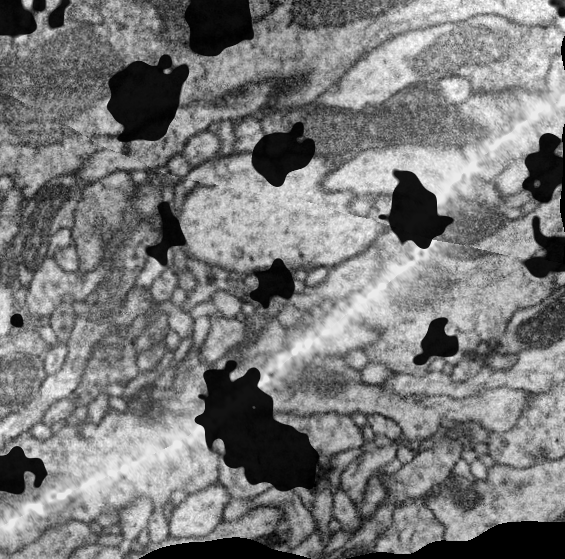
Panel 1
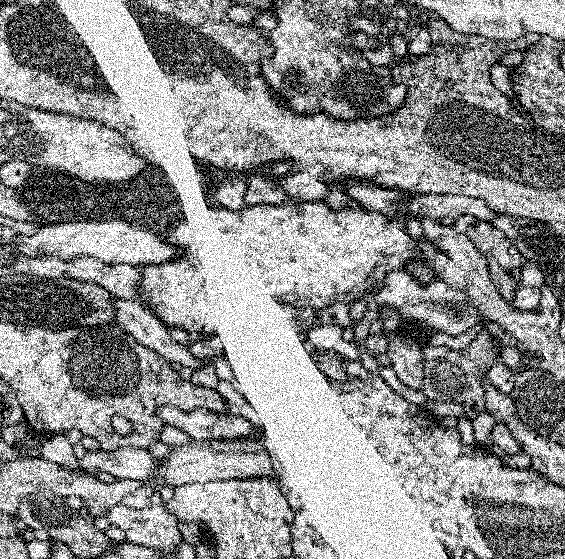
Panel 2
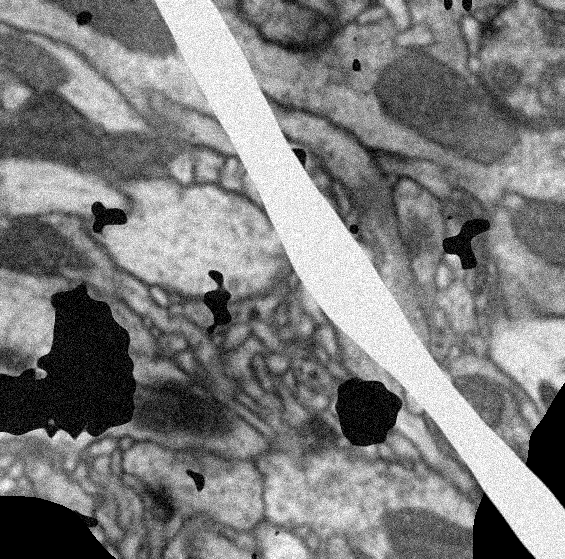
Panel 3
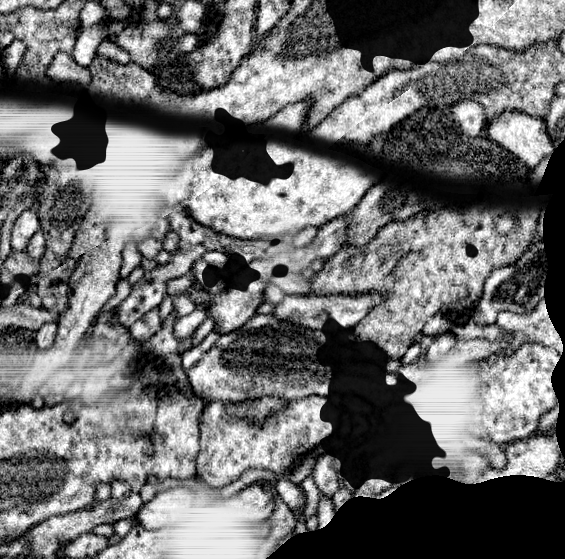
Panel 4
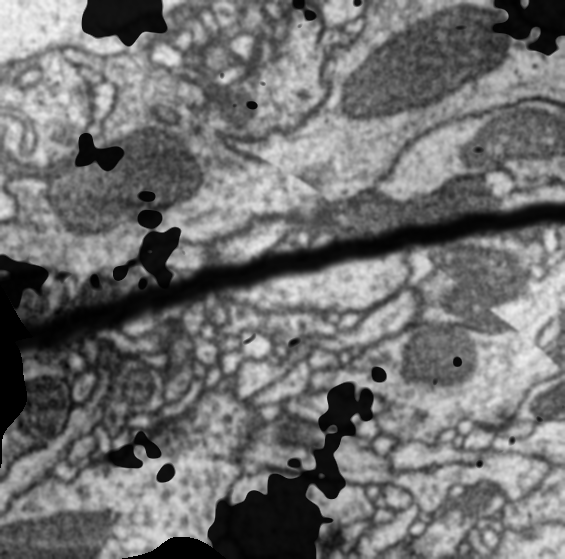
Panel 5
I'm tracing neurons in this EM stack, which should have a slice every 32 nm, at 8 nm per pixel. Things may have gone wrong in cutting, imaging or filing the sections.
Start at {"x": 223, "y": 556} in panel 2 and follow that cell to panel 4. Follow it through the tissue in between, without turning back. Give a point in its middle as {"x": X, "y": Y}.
{"x": 227, "y": 450}

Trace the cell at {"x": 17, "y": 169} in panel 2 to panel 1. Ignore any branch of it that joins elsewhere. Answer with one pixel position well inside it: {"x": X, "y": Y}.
{"x": 455, "y": 90}

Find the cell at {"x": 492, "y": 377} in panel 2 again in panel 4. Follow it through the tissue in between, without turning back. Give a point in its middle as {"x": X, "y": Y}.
{"x": 45, "y": 337}

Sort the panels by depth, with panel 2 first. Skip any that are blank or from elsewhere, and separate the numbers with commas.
2, 5, 1, 3, 4

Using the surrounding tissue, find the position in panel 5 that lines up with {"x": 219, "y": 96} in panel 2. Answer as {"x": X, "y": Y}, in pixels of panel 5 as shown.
{"x": 338, "y": 139}

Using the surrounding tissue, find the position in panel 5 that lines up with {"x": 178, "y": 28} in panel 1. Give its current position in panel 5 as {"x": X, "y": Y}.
{"x": 228, "y": 116}

